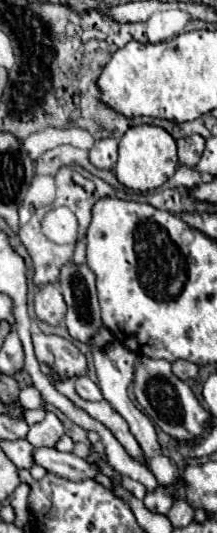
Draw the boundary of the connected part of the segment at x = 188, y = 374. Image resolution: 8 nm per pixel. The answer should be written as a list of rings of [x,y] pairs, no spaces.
[[[177,360],[171,366],[173,373],[185,382],[196,378],[199,372],[199,366],[187,360]]]

